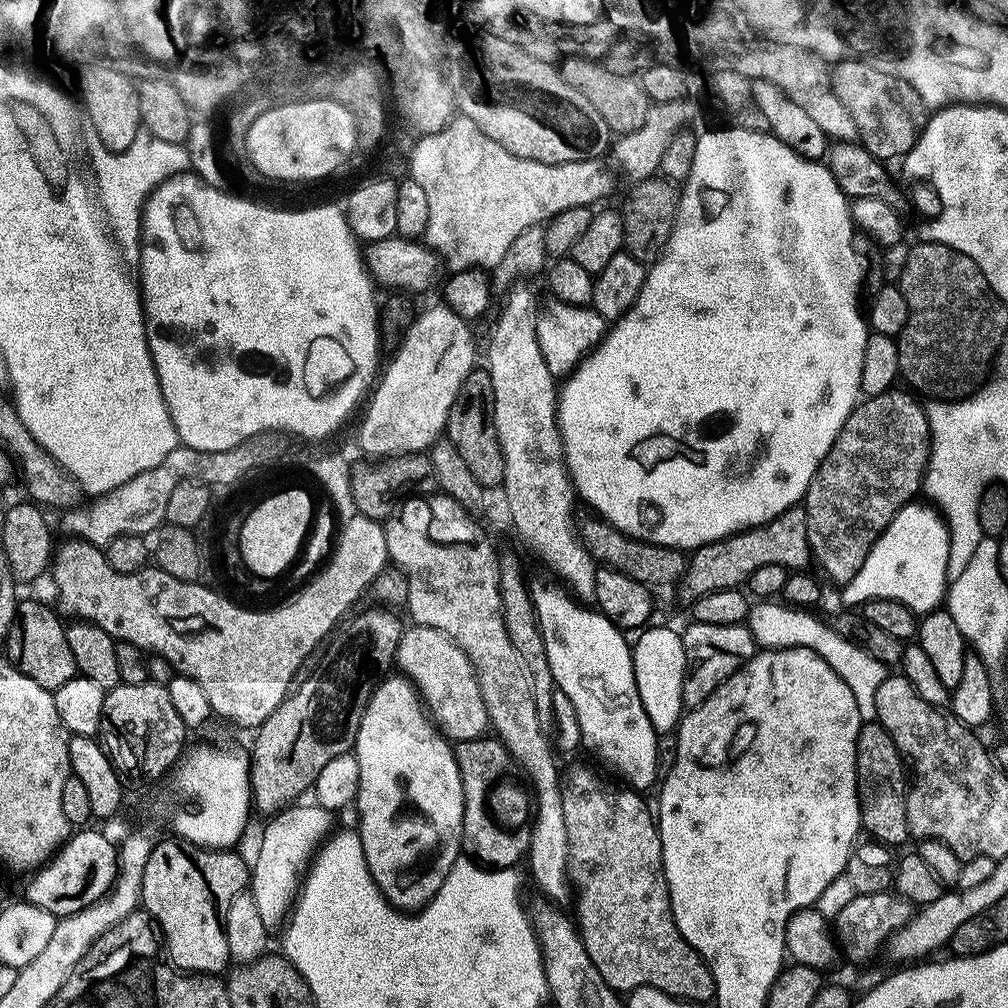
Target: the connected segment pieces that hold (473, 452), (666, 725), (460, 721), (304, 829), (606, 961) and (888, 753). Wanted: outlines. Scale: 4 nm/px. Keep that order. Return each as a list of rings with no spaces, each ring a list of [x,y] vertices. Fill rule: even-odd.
[[[477,370],[462,386],[458,398],[454,402],[454,410],[450,410],[447,439],[456,447],[458,454],[466,461],[466,466],[474,478],[486,490],[499,489],[504,482],[506,462],[502,454],[502,446],[498,442],[496,429],[496,399],[494,398],[494,382],[487,370]]]
[[[670,626],[662,628],[645,629],[640,643],[633,649],[635,662],[635,681],[638,682],[639,697],[646,709],[646,714],[651,719],[659,735],[669,735],[676,720],[676,714],[682,710],[682,697],[684,695],[684,678],[687,675],[687,660],[683,637],[674,632]]]
[[[409,627],[400,637],[396,664],[399,671],[415,684],[427,711],[449,741],[478,740],[487,733],[484,731],[489,731],[486,702],[474,666],[464,651],[446,638],[446,634],[433,628]]]
[[[295,804],[285,808],[265,823],[267,826],[262,844],[252,866],[250,892],[258,906],[259,916],[269,930],[276,929],[278,925],[281,927],[291,915],[303,876],[311,867],[323,842],[333,831],[333,813],[317,804],[302,805]]]
[[[576,768],[569,776],[567,773],[564,809],[566,810],[566,834],[568,835],[568,879],[574,889],[574,905],[576,904],[574,920],[579,927],[582,942],[586,946],[586,954],[590,954],[590,962],[594,962],[594,966],[598,966],[598,974],[602,974],[602,978],[606,978],[606,986],[610,986],[615,992],[630,994],[639,988],[653,988],[662,990],[679,1000],[689,1000],[694,1006],[711,1005],[716,998],[716,983],[704,959],[694,951],[690,942],[686,942],[686,938],[682,938],[676,925],[676,919],[672,913],[670,886],[664,869],[664,851],[662,850],[658,820],[653,809],[651,812],[644,800],[647,799],[641,793],[633,792],[627,786],[615,788],[614,785],[607,784],[602,777],[595,776],[588,768]]]
[[[878,722],[861,723],[858,734],[858,750],[856,751],[856,789],[860,795],[860,822],[865,833],[868,832],[873,841],[885,846],[909,843],[908,819],[906,818],[906,802],[910,787],[910,772],[904,762],[904,756],[894,746],[894,738]]]

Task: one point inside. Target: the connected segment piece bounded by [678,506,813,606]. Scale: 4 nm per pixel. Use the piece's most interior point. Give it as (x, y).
(726, 565)

